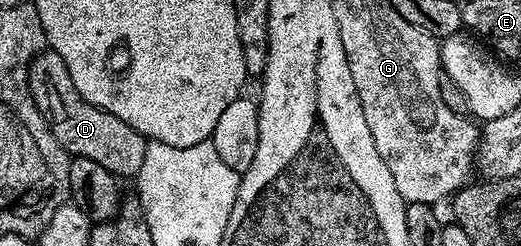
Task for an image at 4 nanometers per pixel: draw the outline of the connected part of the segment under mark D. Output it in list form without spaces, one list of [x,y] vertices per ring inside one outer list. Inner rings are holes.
[[[50,47],[38,53],[29,66],[29,85],[35,106],[39,108],[39,114],[46,119],[57,143],[61,143],[61,147],[68,155],[93,159],[93,163],[101,163],[101,167],[105,167],[107,173],[119,179],[122,177],[134,178],[138,175],[141,171],[141,163],[145,159],[148,138],[143,137],[133,127],[129,127],[129,123],[117,119],[117,115],[109,115],[109,111],[89,103],[89,99],[85,99],[81,95],[81,91],[77,91],[77,87],[73,87],[73,79],[69,76],[69,67],[65,67],[65,59],[61,59],[61,55],[57,55]]]

